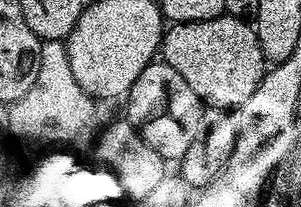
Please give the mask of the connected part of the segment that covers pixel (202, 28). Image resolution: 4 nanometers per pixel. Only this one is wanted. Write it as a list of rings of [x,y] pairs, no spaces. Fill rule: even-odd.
[[[233,16],[206,22],[172,24],[164,33],[162,60],[178,74],[207,107],[239,110],[246,98],[266,79],[266,61],[258,46],[256,29],[249,21]]]

